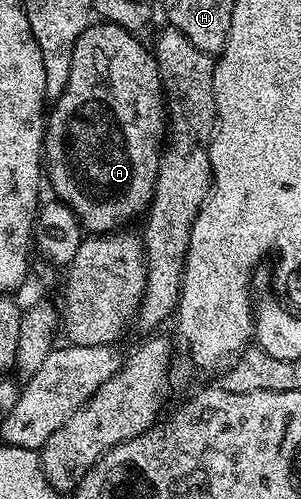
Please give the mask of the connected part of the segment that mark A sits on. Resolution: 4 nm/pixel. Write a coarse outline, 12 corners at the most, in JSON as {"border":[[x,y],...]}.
{"border":[[79,35],[43,173],[89,235],[153,200],[165,93],[140,36]]}

